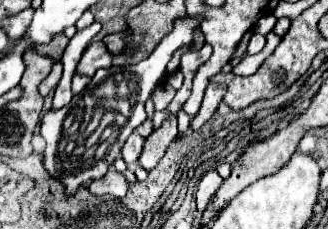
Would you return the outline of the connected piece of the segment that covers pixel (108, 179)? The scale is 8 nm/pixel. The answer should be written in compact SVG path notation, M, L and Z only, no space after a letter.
M111 167L111 171L107 171L105 177L97 179L97 181L91 181L89 191L91 191L93 195L113 195L113 197L121 199L121 197L123 197L125 183L127 183L127 179Z

